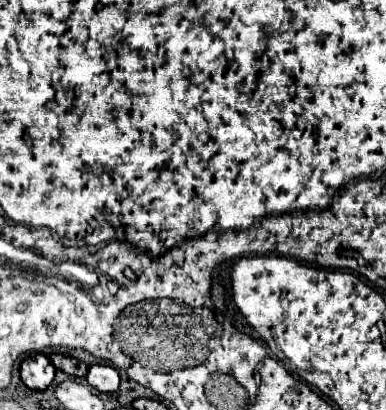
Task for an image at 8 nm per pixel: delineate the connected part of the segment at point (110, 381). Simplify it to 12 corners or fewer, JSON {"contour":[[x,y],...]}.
{"contour":[[92,364],[86,382],[98,392],[114,394],[120,376],[112,366]]}

